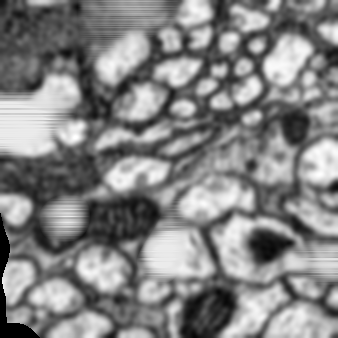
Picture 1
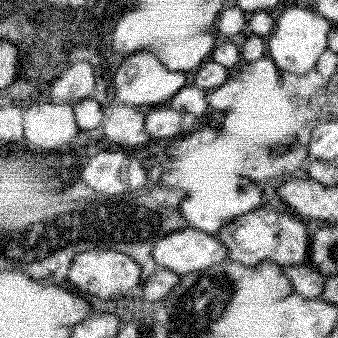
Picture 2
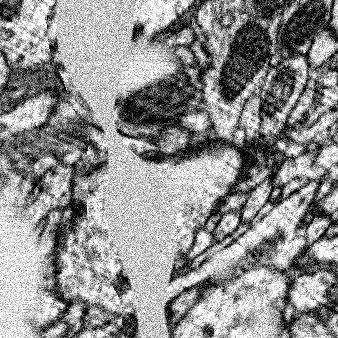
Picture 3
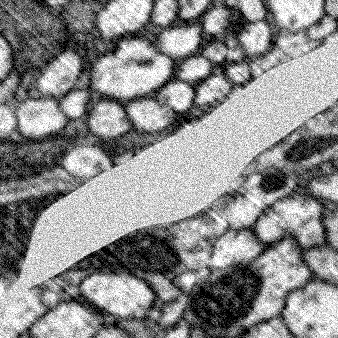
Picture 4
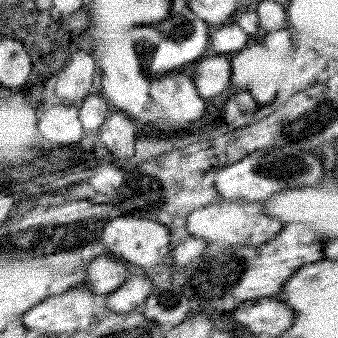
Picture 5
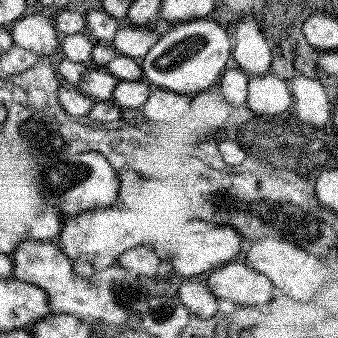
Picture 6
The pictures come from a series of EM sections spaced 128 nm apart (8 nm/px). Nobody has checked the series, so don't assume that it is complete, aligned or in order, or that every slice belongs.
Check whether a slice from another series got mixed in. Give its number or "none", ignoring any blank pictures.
3

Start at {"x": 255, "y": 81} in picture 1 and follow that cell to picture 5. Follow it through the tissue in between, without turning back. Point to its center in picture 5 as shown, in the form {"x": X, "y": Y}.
{"x": 279, "y": 44}

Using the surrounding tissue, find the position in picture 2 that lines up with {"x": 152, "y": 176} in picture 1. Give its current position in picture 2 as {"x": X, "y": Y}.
{"x": 135, "y": 186}

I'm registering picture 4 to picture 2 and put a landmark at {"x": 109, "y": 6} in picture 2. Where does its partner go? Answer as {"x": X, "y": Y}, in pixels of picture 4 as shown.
{"x": 90, "y": 6}

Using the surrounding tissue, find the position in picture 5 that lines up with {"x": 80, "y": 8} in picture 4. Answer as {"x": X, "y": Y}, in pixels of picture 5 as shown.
{"x": 88, "y": 14}

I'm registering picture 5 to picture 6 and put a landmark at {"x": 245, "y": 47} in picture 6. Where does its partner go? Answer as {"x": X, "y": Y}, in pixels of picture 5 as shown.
{"x": 86, "y": 61}

